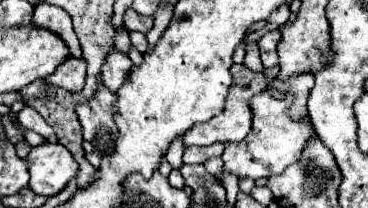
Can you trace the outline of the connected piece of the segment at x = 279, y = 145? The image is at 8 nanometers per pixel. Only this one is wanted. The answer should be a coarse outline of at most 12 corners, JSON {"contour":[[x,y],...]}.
{"contour":[[295,94],[253,96],[253,126],[227,142],[223,170],[271,178],[299,162],[315,130],[289,116]]}

